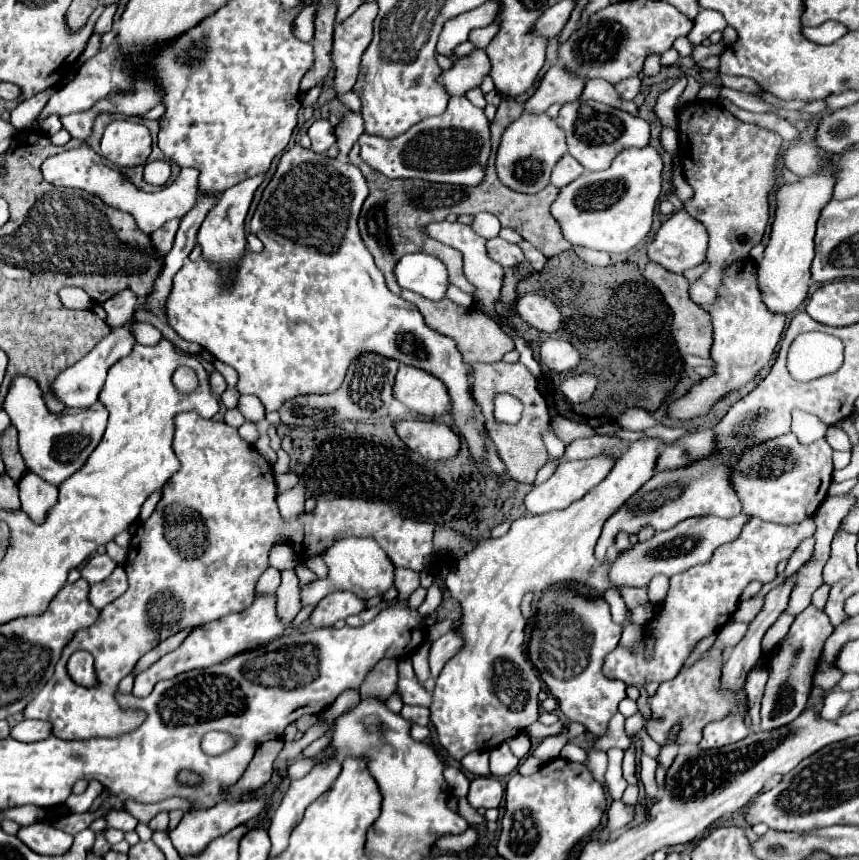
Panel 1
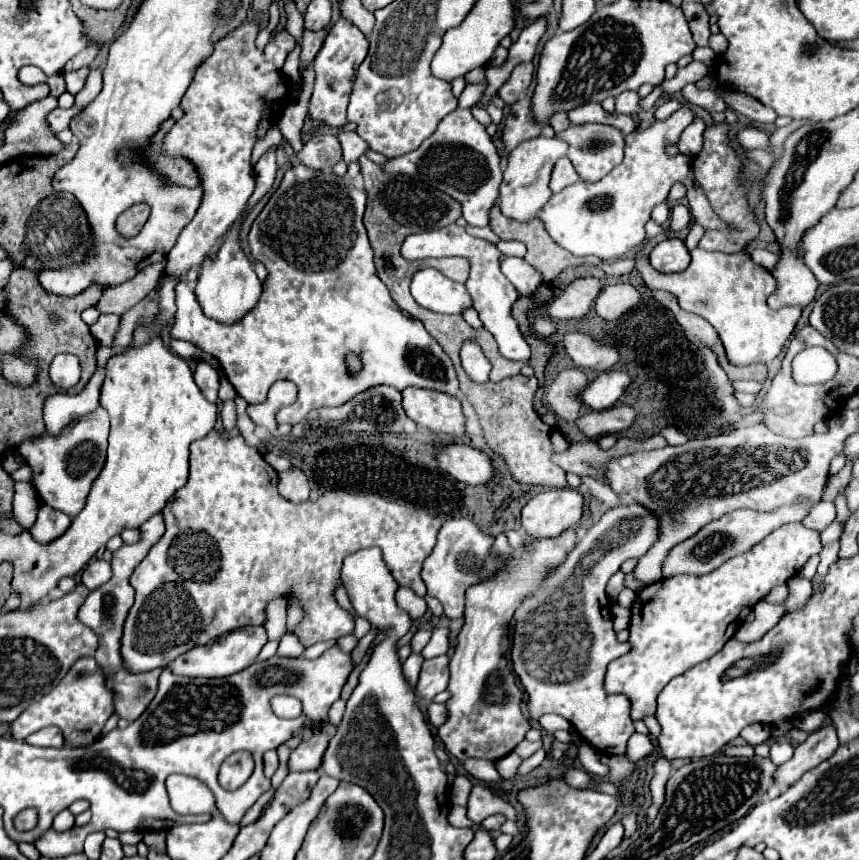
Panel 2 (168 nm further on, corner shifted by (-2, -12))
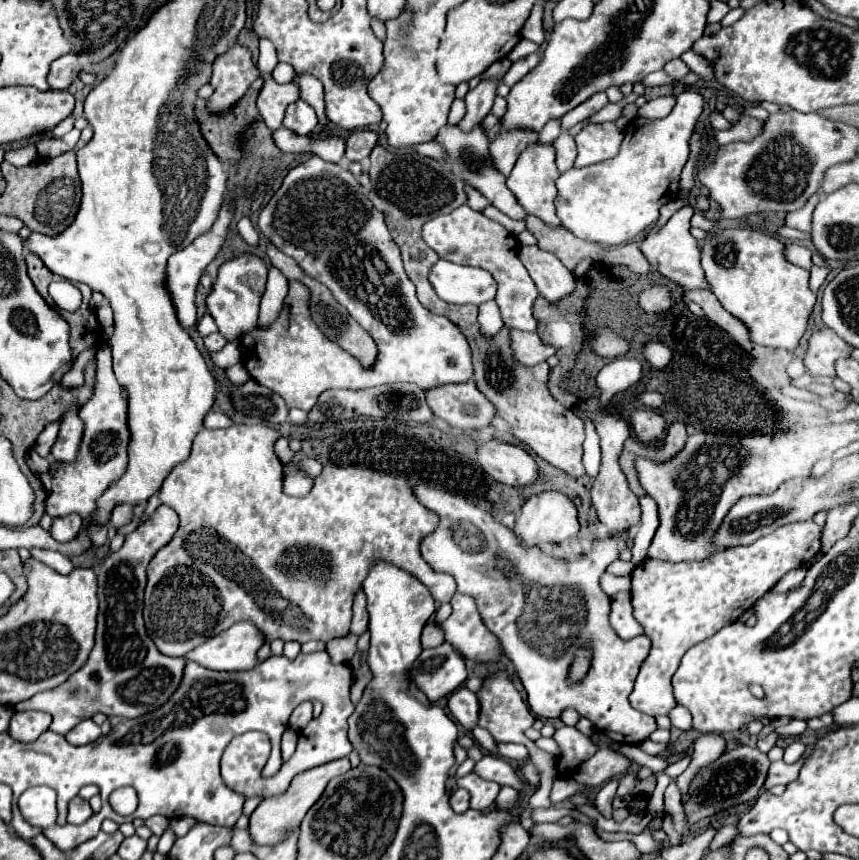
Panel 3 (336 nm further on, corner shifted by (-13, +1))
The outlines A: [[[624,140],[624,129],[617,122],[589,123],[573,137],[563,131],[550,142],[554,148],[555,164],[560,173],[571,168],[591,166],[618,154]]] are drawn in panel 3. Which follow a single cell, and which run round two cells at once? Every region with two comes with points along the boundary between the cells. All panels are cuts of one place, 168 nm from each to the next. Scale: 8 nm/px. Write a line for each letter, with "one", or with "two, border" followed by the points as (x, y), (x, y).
A: two, border (574, 137), (576, 147), (576, 155), (572, 163), (574, 167)

